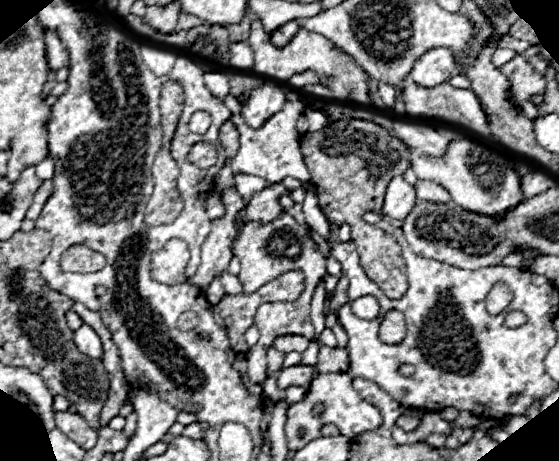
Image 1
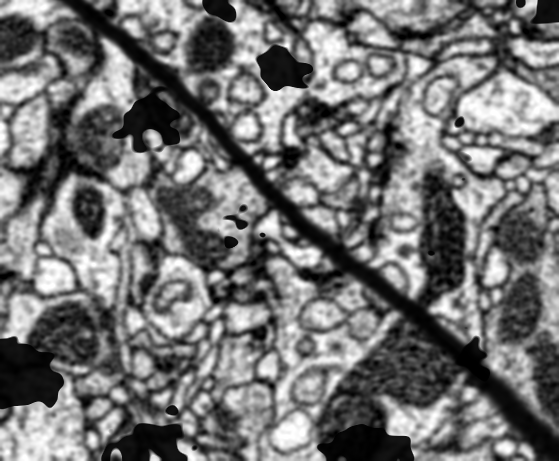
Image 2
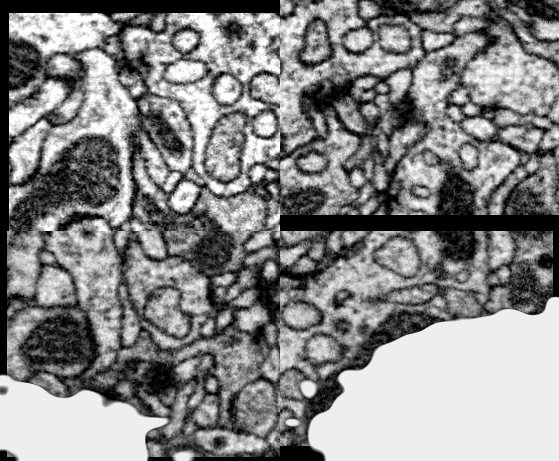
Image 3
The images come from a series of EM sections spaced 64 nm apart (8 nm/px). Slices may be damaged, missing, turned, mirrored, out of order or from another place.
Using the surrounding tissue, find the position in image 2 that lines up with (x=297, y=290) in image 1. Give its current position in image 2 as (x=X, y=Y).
(x=294, y=184)

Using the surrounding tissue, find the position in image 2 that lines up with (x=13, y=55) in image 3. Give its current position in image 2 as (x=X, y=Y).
(x=19, y=26)

